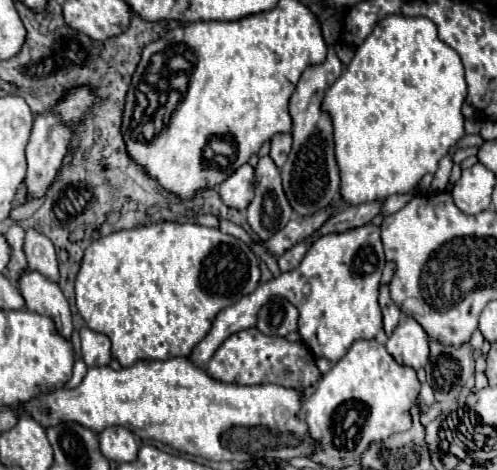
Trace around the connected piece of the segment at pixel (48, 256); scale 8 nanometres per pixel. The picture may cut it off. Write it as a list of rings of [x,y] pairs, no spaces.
[[[29,228],[25,232],[25,244],[23,244],[23,252],[27,256],[29,268],[43,272],[49,280],[57,282],[59,280],[59,270],[57,270],[57,258],[55,258],[55,248],[51,244],[51,240],[41,234],[35,228]]]

